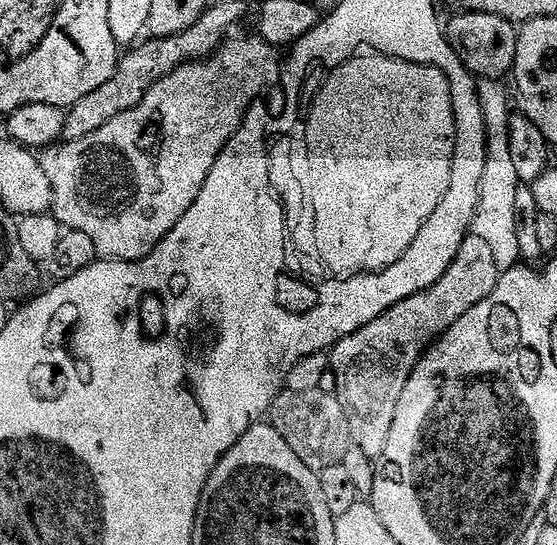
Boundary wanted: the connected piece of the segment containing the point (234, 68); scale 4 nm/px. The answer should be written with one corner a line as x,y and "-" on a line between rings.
254,34
242,36
239,40
234,39
227,39
222,47
205,62
191,62
179,66
175,72
168,74
160,82
156,82
156,86
152,86
152,90
148,90
148,94
144,94
144,98
136,106
132,106
132,110
112,118
112,122
100,126
100,130
96,130
96,134
88,134
88,138
80,138
80,142
63,143
57,149
57,151
59,150
58,157
54,160
54,168
52,167
50,178
50,185
54,191
52,215
58,219
63,229
79,232
80,234
88,234
88,238
92,238
93,244
96,245
96,250
101,259
142,260
148,254
152,254
155,246
174,229
176,222
180,222
180,218
184,218
184,214
188,214
192,202
196,202
196,194
200,194
200,190
204,186
204,182
208,178
216,158
226,149
226,143
234,137
234,133
241,127
242,117
246,115
247,109
250,108
252,102
261,97
258,95
274,79
276,81
279,79
279,53
271,45

